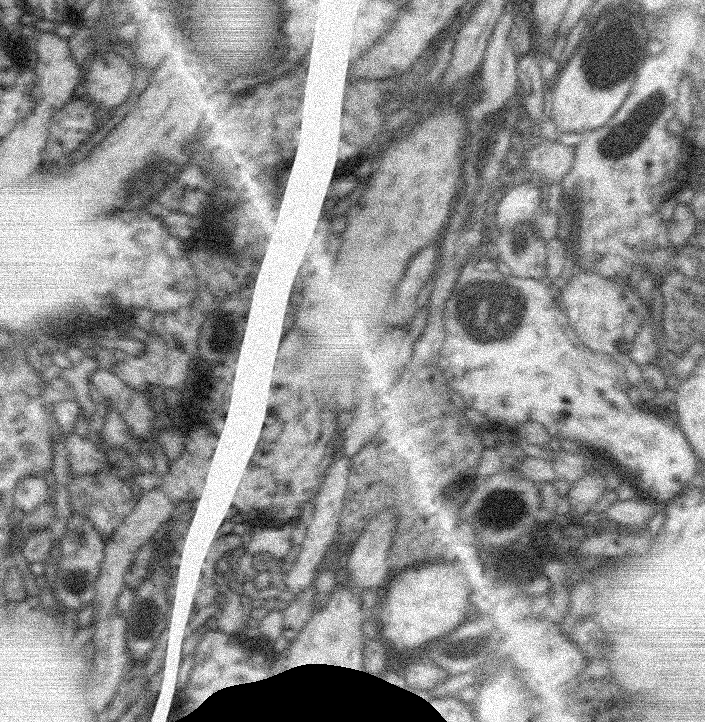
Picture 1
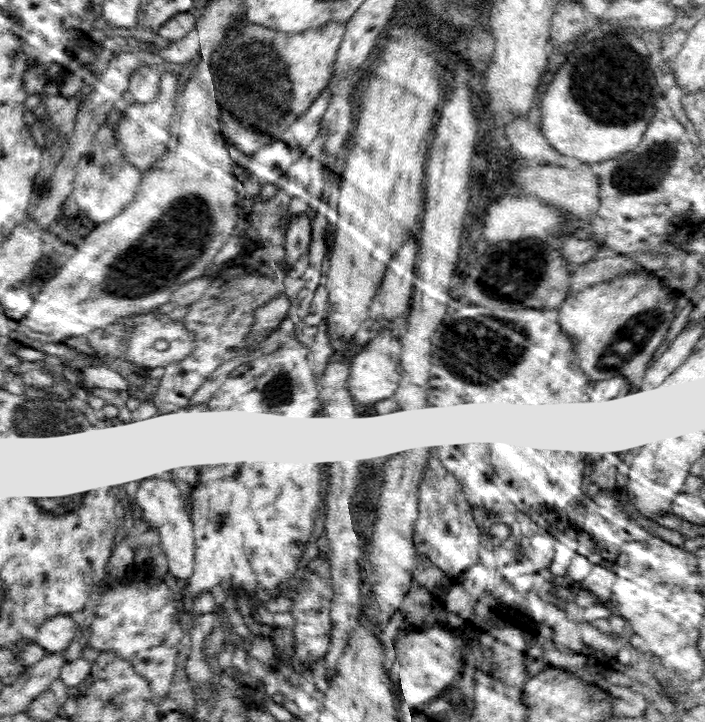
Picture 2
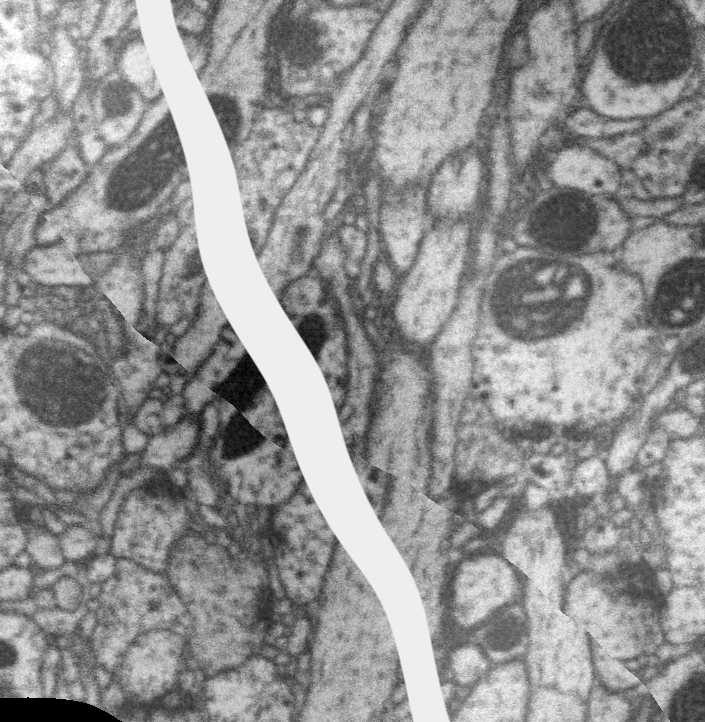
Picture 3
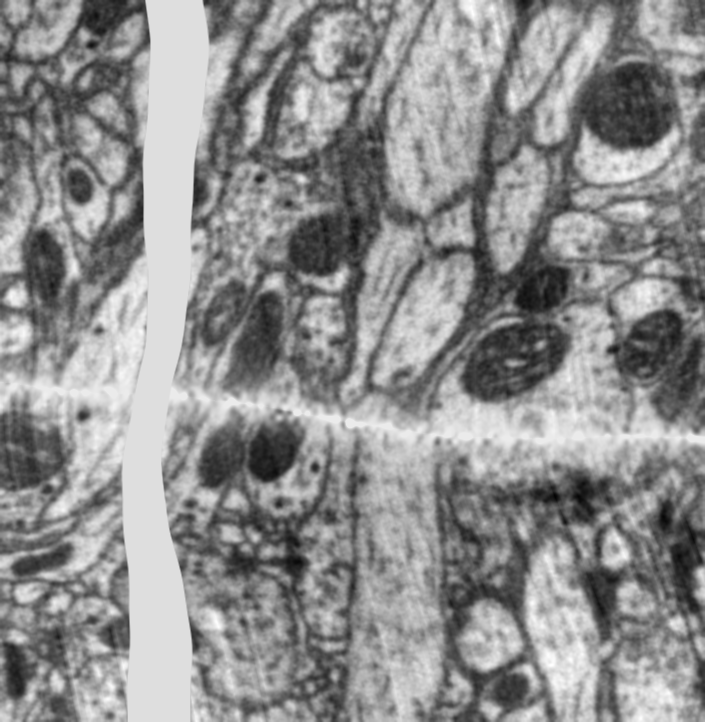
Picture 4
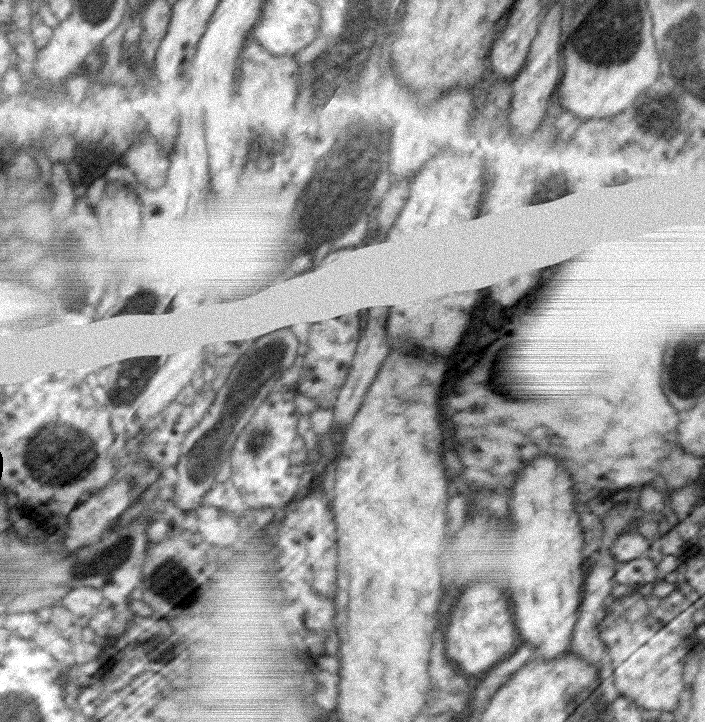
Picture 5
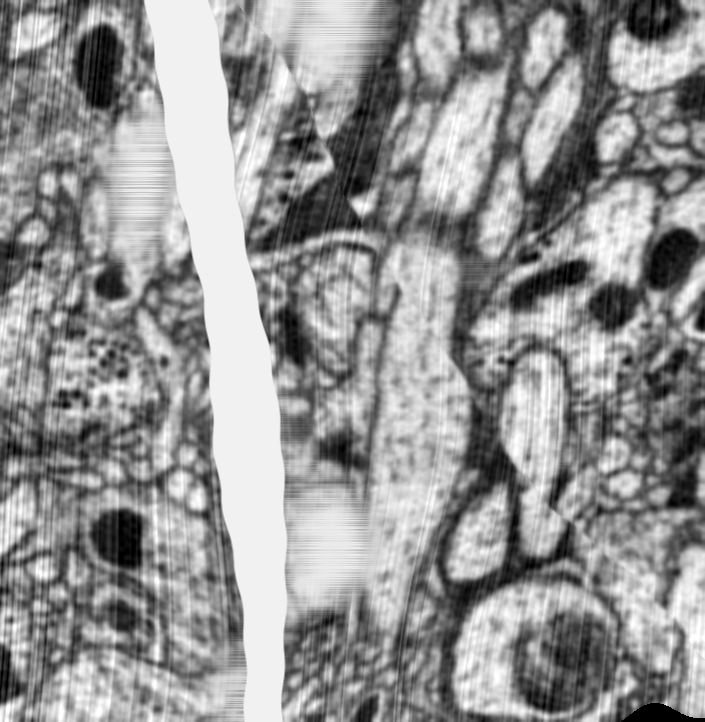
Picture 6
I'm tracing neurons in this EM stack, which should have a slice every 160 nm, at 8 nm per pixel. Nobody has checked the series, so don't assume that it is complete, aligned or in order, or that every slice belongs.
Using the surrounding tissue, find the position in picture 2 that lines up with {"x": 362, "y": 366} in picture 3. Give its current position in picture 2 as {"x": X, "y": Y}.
{"x": 327, "y": 470}

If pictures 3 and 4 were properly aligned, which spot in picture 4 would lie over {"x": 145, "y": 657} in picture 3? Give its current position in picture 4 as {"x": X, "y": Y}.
{"x": 103, "y": 681}

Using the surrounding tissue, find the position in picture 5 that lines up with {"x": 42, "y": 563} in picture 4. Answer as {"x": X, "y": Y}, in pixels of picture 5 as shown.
{"x": 93, "y": 563}

